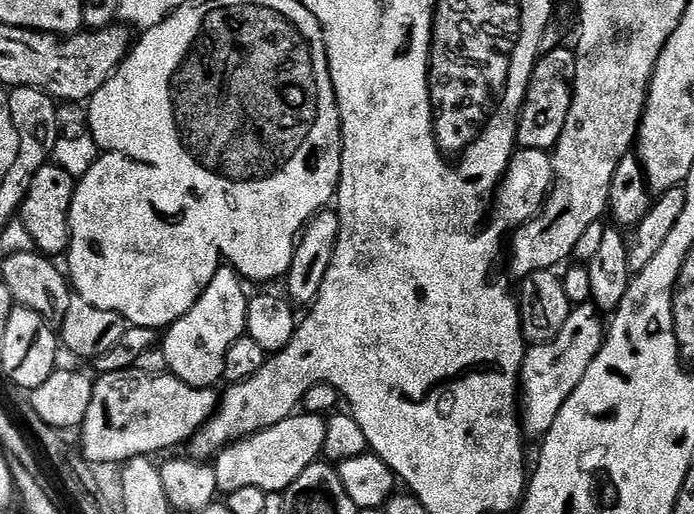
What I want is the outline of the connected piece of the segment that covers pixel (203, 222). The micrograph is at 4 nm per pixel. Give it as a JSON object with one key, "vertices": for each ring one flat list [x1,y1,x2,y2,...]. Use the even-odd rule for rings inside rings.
{"vertices":[[104,152,97,155,89,164,92,165,85,170,84,177,79,177,76,193,70,206,72,240,68,244,66,253,66,261,68,260,66,272,70,277,71,287,79,299,90,302,90,306,98,306,98,310,117,312,119,316,128,321,129,325,146,326,157,330,167,329,175,320,182,318,182,314,186,314,190,310,190,306,194,306,194,302,198,302,198,298,204,293,206,286,210,286,216,271,222,267,220,247,216,241,216,230,212,227,212,220,205,212,204,205,200,203,195,192,155,163,143,164,137,160,131,160,121,152]]}

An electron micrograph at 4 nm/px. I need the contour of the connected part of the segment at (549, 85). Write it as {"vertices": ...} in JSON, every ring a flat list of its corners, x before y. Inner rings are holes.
{"vertices":[[559,46,537,59,524,95,524,104,520,107,520,118,516,121,516,143,519,147,543,152,555,148,566,126,566,114,570,114,575,77,576,54,571,47]]}

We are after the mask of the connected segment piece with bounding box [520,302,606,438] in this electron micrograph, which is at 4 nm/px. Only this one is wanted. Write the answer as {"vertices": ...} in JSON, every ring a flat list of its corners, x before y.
{"vertices":[[595,304,575,305,558,338,545,344,531,345,525,351,524,365,520,371,520,392,522,428,529,437,542,438,547,434,550,426,554,426,554,418,558,418,558,410,562,410,566,398,574,394,578,382,582,382,586,370,590,370,590,362,594,362,606,339,606,324,600,319,602,313]]}

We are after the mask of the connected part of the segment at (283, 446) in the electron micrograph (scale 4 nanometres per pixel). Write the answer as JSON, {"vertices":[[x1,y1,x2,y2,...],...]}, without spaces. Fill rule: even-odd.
{"vertices":[[293,414,266,430,227,444,214,457,218,493,227,494,245,486,258,486,258,490,269,494,284,493,306,466,321,459,327,429,328,421,324,416]]}

